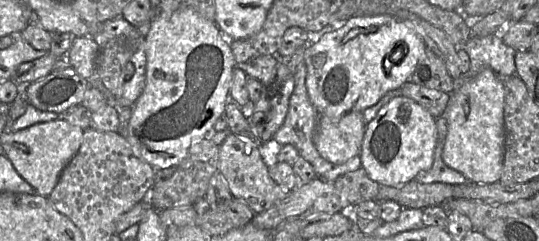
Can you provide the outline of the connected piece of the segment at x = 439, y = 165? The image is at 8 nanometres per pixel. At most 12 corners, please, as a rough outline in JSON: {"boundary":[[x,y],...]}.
{"boundary":[[445,117],[436,119],[438,141],[433,165],[416,176],[424,184],[460,185],[466,177],[448,167],[442,152],[448,132]]}

